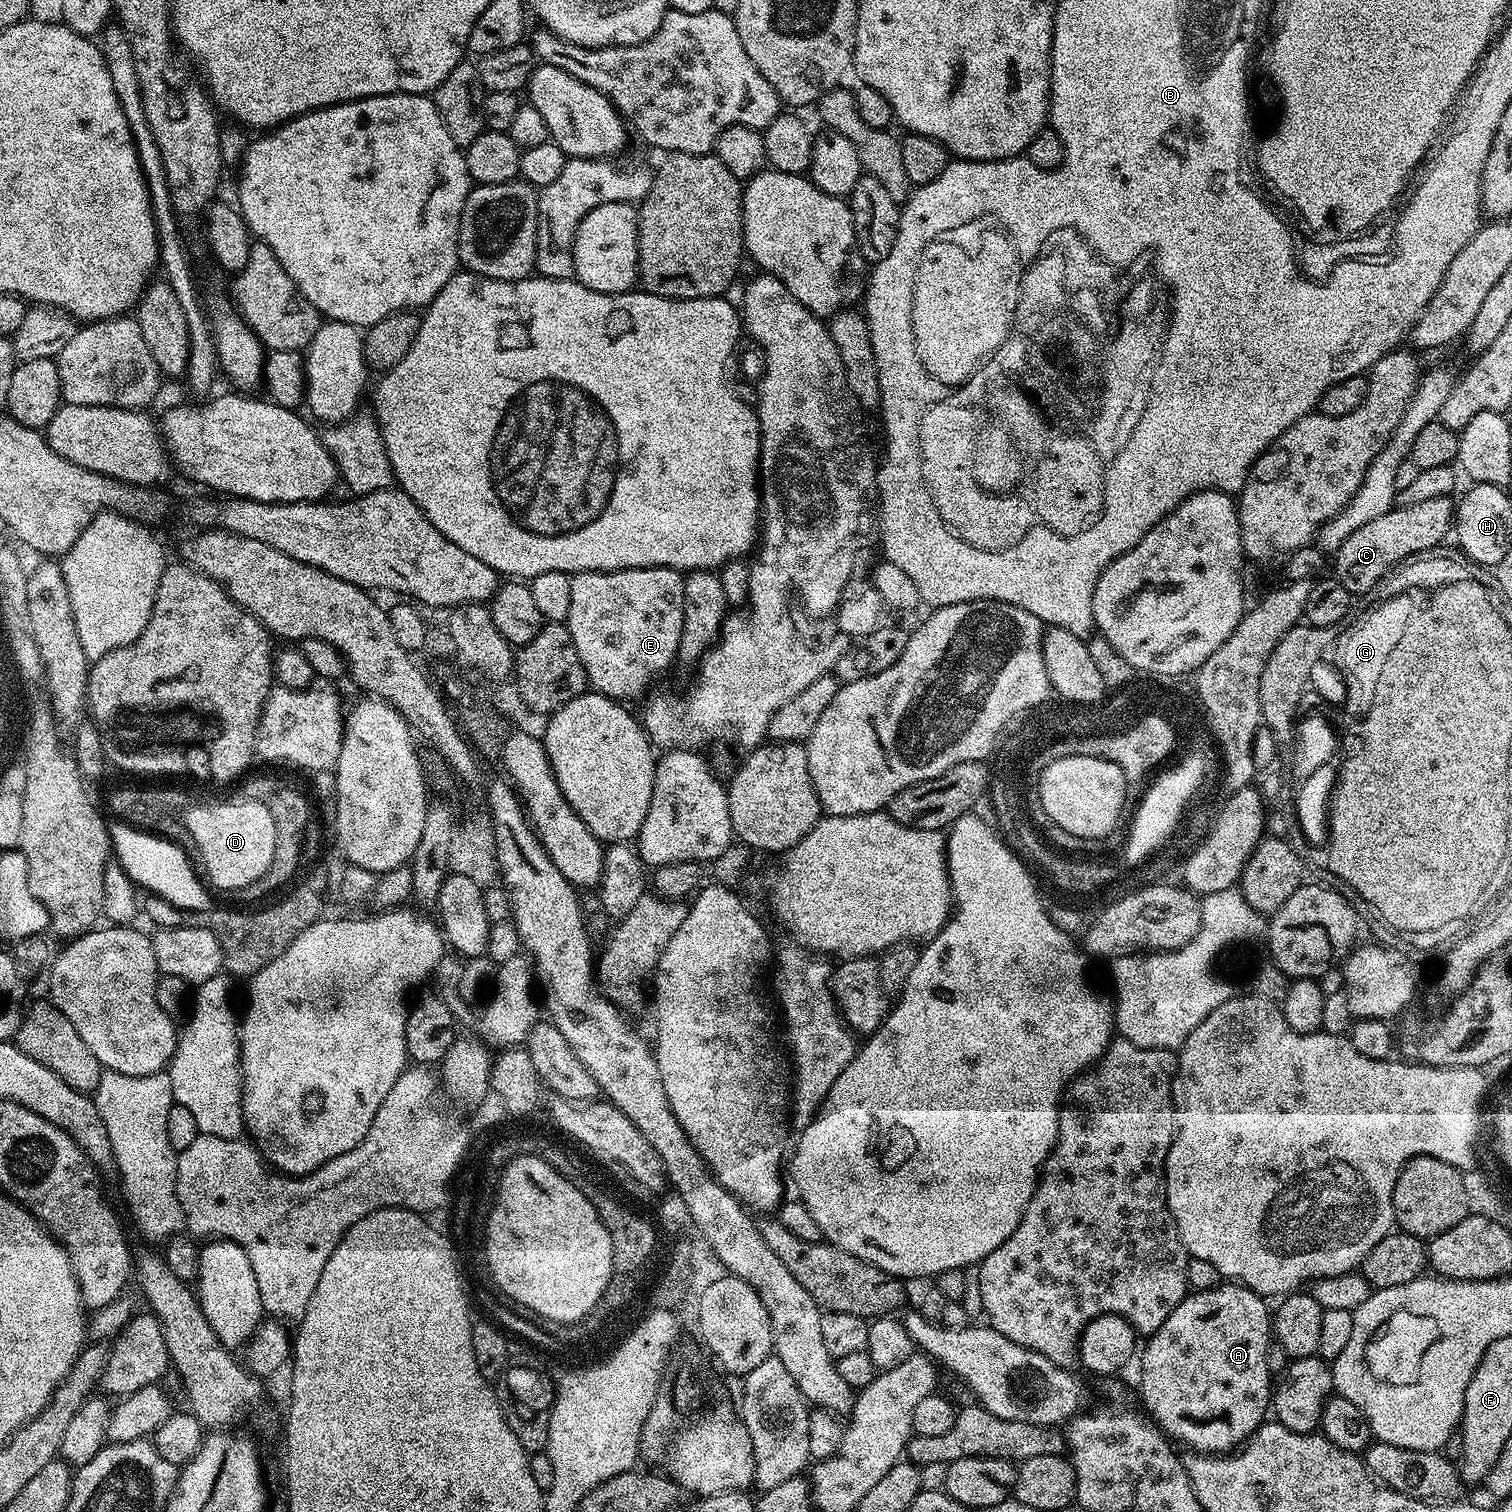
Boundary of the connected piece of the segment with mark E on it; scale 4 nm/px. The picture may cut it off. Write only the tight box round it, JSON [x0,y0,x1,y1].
[567,568,684,702]

